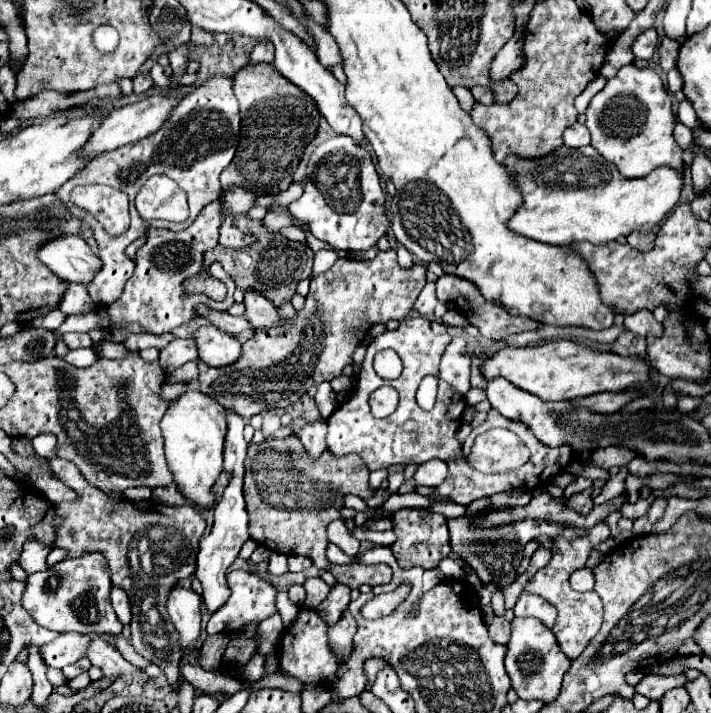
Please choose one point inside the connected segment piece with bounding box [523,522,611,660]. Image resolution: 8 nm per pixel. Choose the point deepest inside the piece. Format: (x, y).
(579, 614)

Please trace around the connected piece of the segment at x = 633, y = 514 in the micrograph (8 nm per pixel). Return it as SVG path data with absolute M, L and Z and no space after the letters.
M651 495L645 499L640 498L635 503L630 503L627 500L621 508L622 517L635 520L645 515L655 499L655 496Z

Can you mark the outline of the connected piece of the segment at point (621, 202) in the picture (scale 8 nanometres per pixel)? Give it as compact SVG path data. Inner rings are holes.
M559 146L543 158L511 154L503 160L503 166L523 196L523 204L515 210L511 220L507 220L507 226L515 234L551 246L571 246L575 242L599 246L635 230L655 230L665 214L679 202L683 186L681 176L665 166L645 178L623 178L593 146Z

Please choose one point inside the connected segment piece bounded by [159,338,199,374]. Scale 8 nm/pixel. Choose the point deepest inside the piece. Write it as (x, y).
(176, 354)

